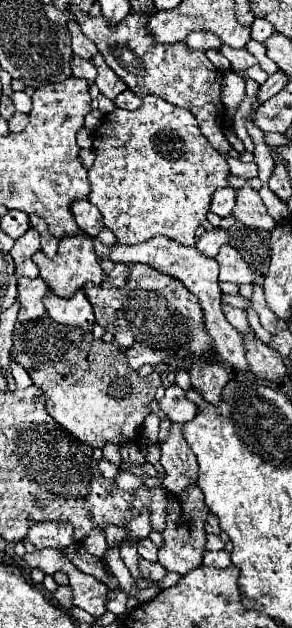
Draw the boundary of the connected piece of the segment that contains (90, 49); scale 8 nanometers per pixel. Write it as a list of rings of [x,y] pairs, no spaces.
[[[71,20],[71,22],[67,24],[67,28],[69,28],[71,40],[73,40],[73,46],[71,46],[71,48],[73,48],[73,54],[79,54],[81,58],[91,60],[91,56],[97,52],[97,46],[83,36],[83,32],[79,30],[79,24],[77,24],[77,22]]]

